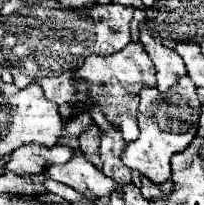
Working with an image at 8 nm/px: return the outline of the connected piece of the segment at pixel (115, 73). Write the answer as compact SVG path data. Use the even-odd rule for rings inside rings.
M130 41L122 51L114 55L90 55L84 59L84 65L74 73L76 81L86 83L88 103L100 107L106 121L122 131L124 141L134 141L138 137L136 125L136 109L138 109L138 93L144 87L156 85L156 71L154 65L140 43Z

